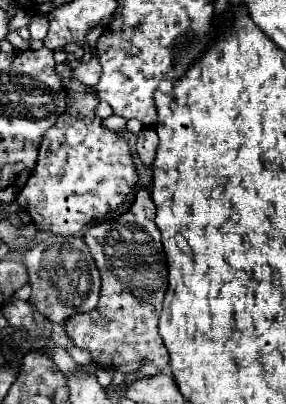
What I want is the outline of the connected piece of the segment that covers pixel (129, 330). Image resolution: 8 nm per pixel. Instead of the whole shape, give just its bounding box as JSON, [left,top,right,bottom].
[66,189,170,373]

